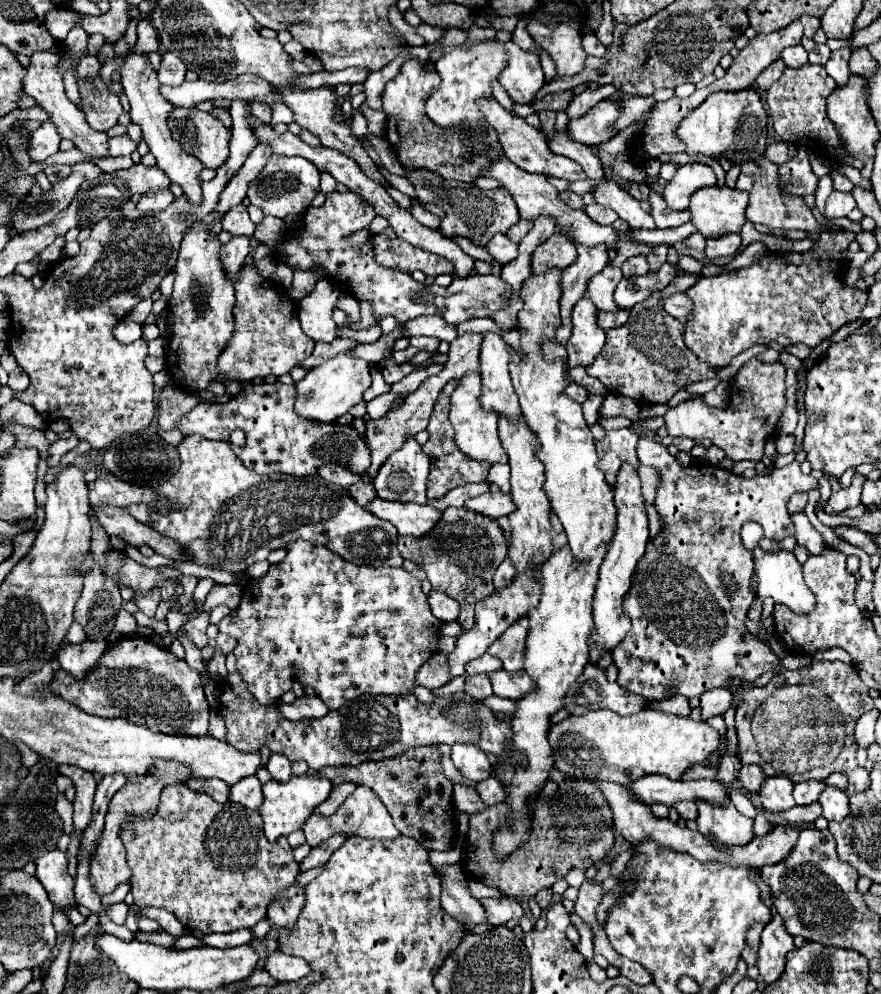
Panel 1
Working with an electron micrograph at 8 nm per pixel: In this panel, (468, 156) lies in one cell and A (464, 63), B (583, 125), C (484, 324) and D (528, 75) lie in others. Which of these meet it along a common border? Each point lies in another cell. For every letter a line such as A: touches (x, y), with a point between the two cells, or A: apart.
A: touches (426, 110)
B: apart
C: apart
D: apart

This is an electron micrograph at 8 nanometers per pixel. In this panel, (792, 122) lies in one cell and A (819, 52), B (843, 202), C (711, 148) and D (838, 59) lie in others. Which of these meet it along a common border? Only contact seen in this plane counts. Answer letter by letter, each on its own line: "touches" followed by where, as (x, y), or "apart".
A: touches (816, 63)
B: apart
C: touches (766, 107)
D: touches (830, 76)

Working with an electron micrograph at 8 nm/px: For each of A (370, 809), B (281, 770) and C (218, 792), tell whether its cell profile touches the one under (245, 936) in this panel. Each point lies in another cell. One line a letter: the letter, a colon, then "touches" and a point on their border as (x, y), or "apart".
A: apart
B: apart
C: apart

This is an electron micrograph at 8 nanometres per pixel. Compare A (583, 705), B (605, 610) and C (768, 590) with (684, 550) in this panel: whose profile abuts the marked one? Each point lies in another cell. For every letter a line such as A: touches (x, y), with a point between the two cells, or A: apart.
A: touches (633, 692)
B: touches (626, 594)
C: touches (753, 561)

